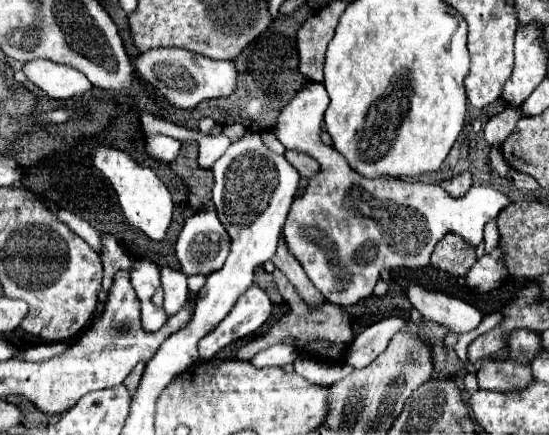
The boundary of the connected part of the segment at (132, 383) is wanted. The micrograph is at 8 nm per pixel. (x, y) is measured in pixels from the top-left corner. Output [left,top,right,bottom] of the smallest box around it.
[124,362,144,397]

